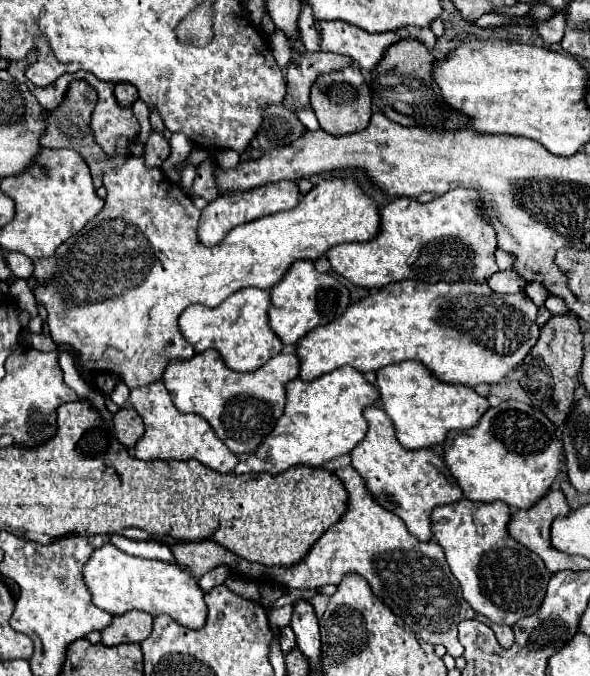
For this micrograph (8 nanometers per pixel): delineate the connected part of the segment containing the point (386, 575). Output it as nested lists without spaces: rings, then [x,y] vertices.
[[[337,467],[333,475],[339,477],[349,495],[347,511],[313,543],[299,563],[289,567],[251,563],[247,559],[237,559],[235,553],[215,541],[173,545],[171,551],[177,563],[185,565],[195,579],[201,579],[211,569],[225,565],[237,577],[257,583],[279,583],[285,589],[317,589],[321,585],[337,585],[345,573],[353,571],[369,581],[373,593],[395,615],[399,615],[419,639],[431,645],[443,645],[451,657],[461,657],[463,645],[457,639],[457,625],[465,619],[481,619],[481,615],[475,613],[463,599],[459,583],[449,571],[443,549],[435,541],[417,541],[397,515],[373,503],[363,479],[357,471],[353,471],[353,467]]]

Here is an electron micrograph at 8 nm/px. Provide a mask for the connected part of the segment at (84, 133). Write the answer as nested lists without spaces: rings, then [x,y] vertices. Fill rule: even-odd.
[[[73,81],[65,93],[65,99],[59,107],[55,107],[53,111],[45,111],[45,133],[41,135],[41,145],[43,147],[49,147],[49,149],[59,149],[59,147],[67,147],[67,149],[75,149],[83,159],[85,163],[89,165],[91,169],[91,177],[93,177],[93,185],[95,189],[101,187],[101,175],[103,171],[107,169],[113,169],[113,167],[119,167],[127,157],[129,157],[129,141],[125,137],[117,139],[117,151],[113,157],[105,155],[105,151],[101,151],[99,143],[95,141],[95,135],[91,131],[91,113],[93,113],[93,107],[97,103],[97,93],[93,87],[87,85],[87,81]]]

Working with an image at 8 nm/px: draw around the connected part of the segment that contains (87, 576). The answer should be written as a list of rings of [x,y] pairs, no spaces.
[[[105,543],[101,549],[93,551],[83,567],[83,581],[91,593],[93,603],[111,615],[123,615],[131,609],[145,611],[153,617],[165,613],[189,629],[203,627],[207,617],[207,605],[203,601],[201,587],[187,571],[181,571],[177,563],[131,557],[113,543]]]

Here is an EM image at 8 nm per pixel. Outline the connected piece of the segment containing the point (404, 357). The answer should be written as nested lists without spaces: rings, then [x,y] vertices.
[[[399,281],[393,283],[393,285],[387,285],[383,287],[379,293],[371,295],[371,297],[365,297],[365,299],[359,299],[355,303],[351,303],[347,307],[347,311],[343,311],[341,319],[335,319],[333,323],[327,323],[325,327],[315,327],[313,331],[309,331],[309,335],[305,335],[305,339],[301,339],[301,343],[297,343],[297,357],[299,357],[299,363],[301,363],[301,371],[299,371],[299,379],[301,381],[313,381],[325,373],[331,373],[343,365],[349,365],[361,373],[367,373],[367,371],[379,371],[381,367],[385,365],[391,365],[391,363],[397,363],[397,361],[419,361],[423,363],[431,375],[443,383],[461,383],[461,385],[467,385],[467,387],[475,387],[477,383],[499,383],[507,371],[515,369],[523,357],[531,351],[531,347],[535,345],[537,337],[539,337],[539,327],[535,323],[535,315],[537,315],[537,307],[533,305],[533,301],[525,295],[525,293],[517,293],[517,295],[501,295],[501,293],[495,293],[487,287],[487,283],[465,283],[465,281],[459,281],[457,285],[455,283],[445,283],[445,281],[439,281],[439,283],[421,283],[421,281]]]

